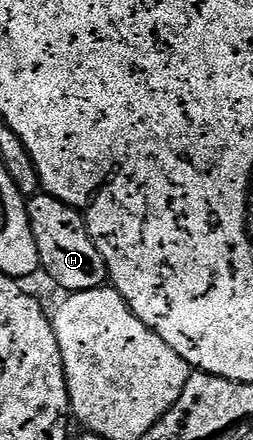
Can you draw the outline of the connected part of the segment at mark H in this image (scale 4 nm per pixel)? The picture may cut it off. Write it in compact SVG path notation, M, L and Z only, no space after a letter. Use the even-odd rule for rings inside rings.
M43 191L37 193L34 197L27 198L26 204L34 243L38 247L38 255L40 256L40 269L43 272L48 272L49 279L58 288L64 289L65 294L81 293L82 291L101 288L109 280L108 268L90 235L90 231L86 227L83 213L79 213L74 207L62 203L56 197L52 197L49 193Z

